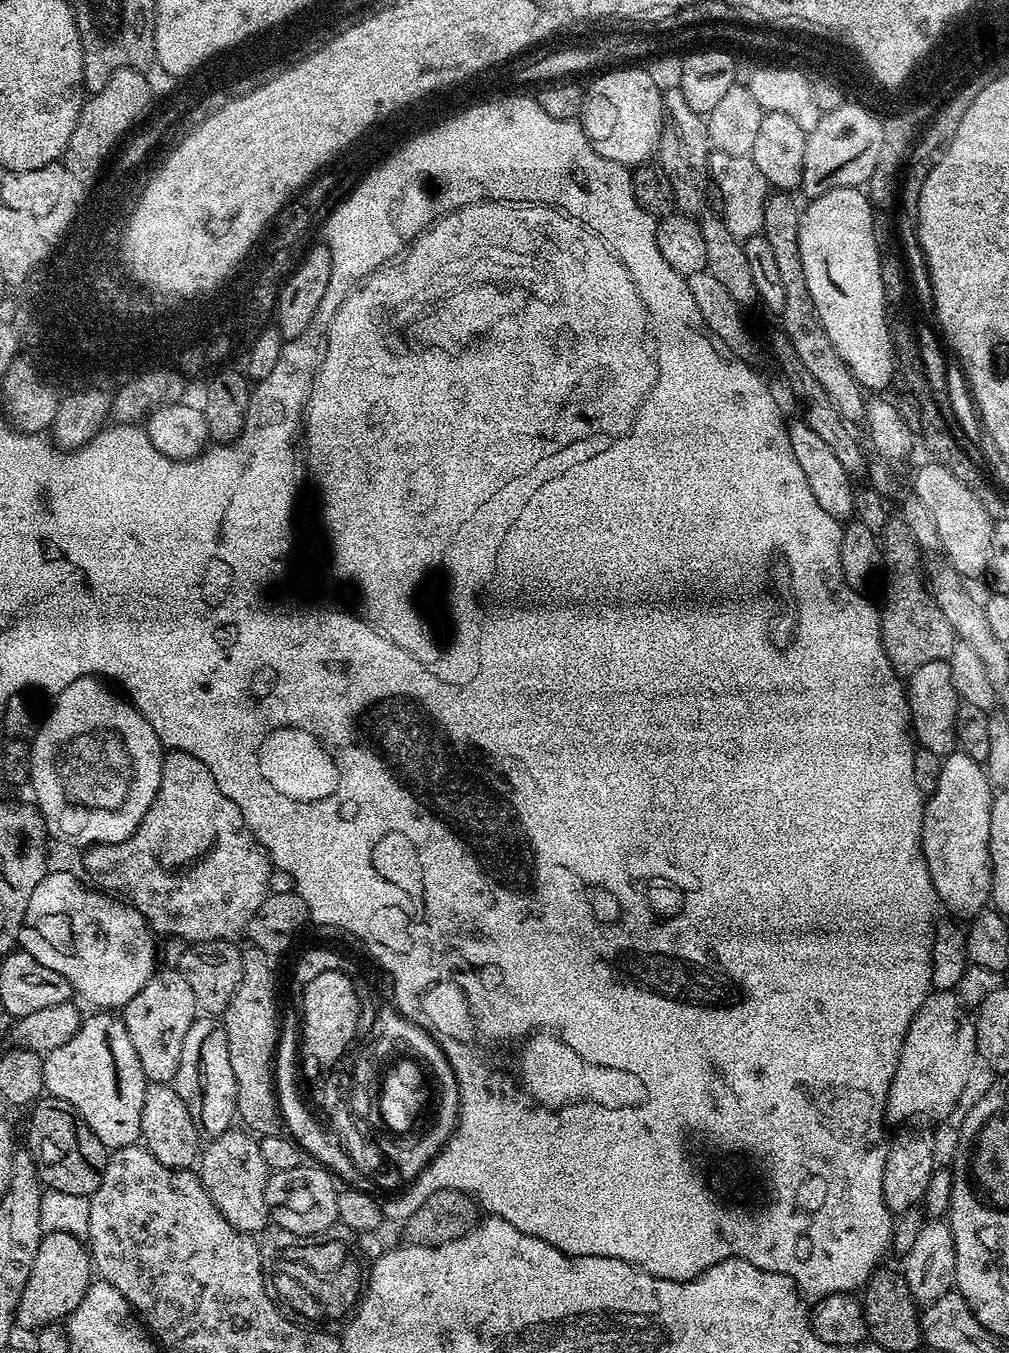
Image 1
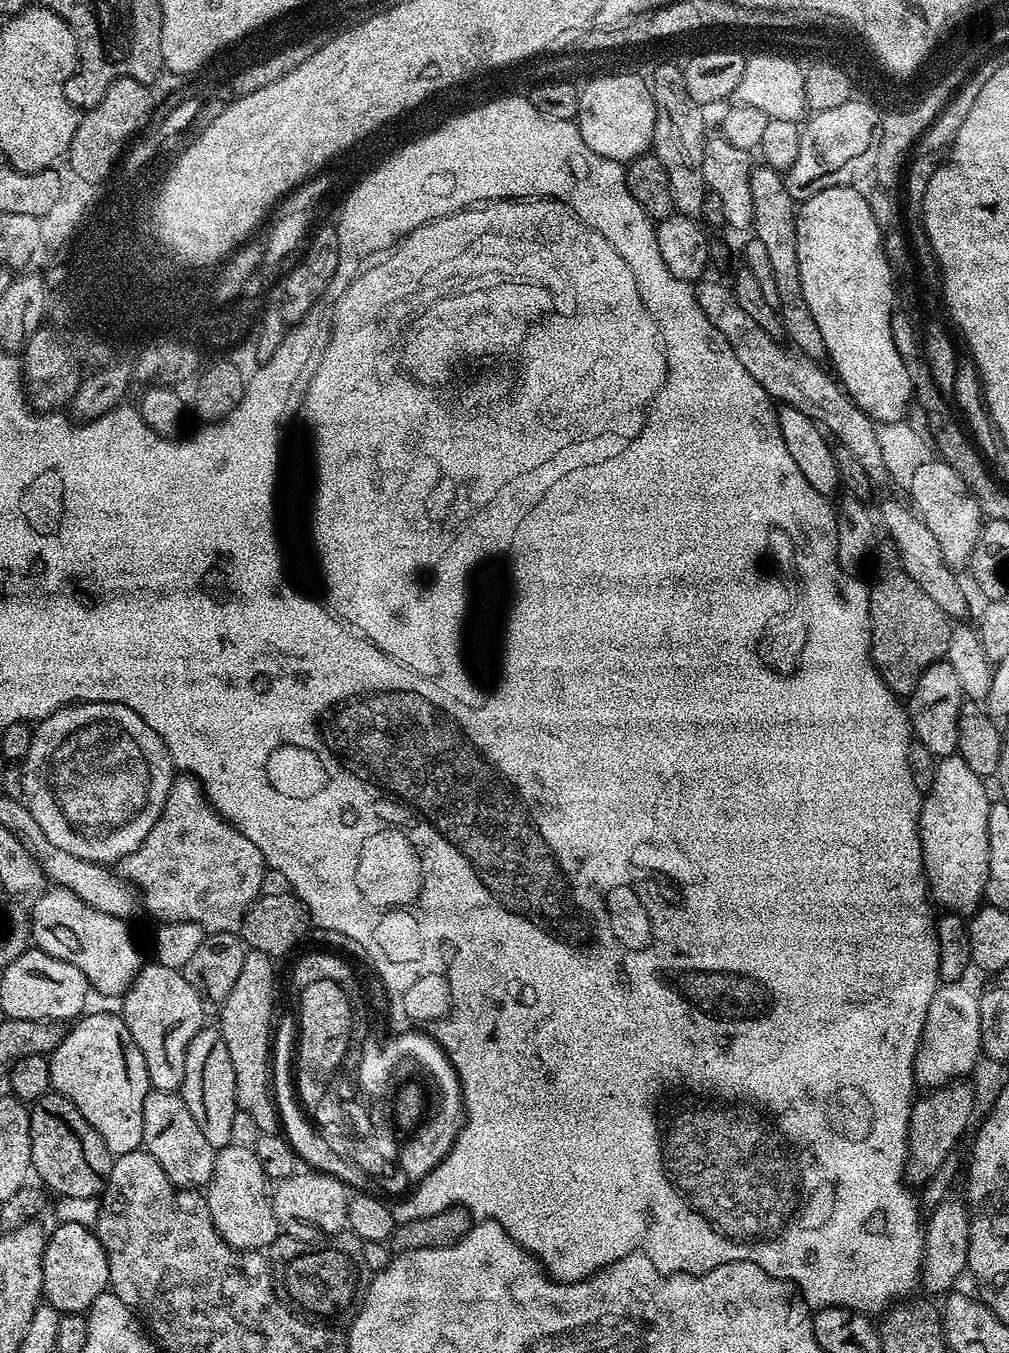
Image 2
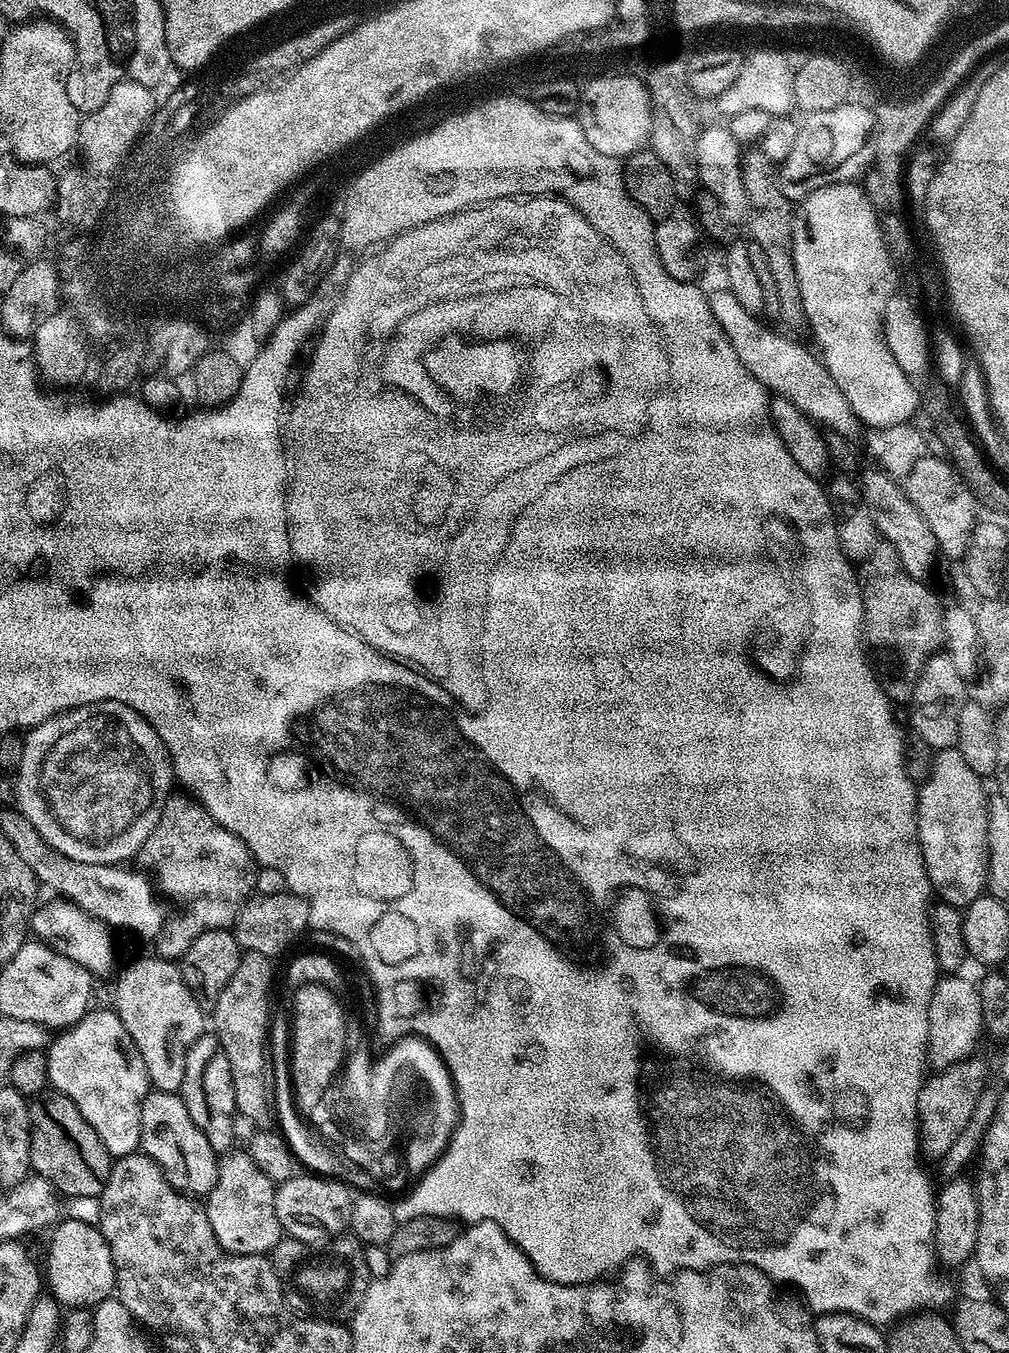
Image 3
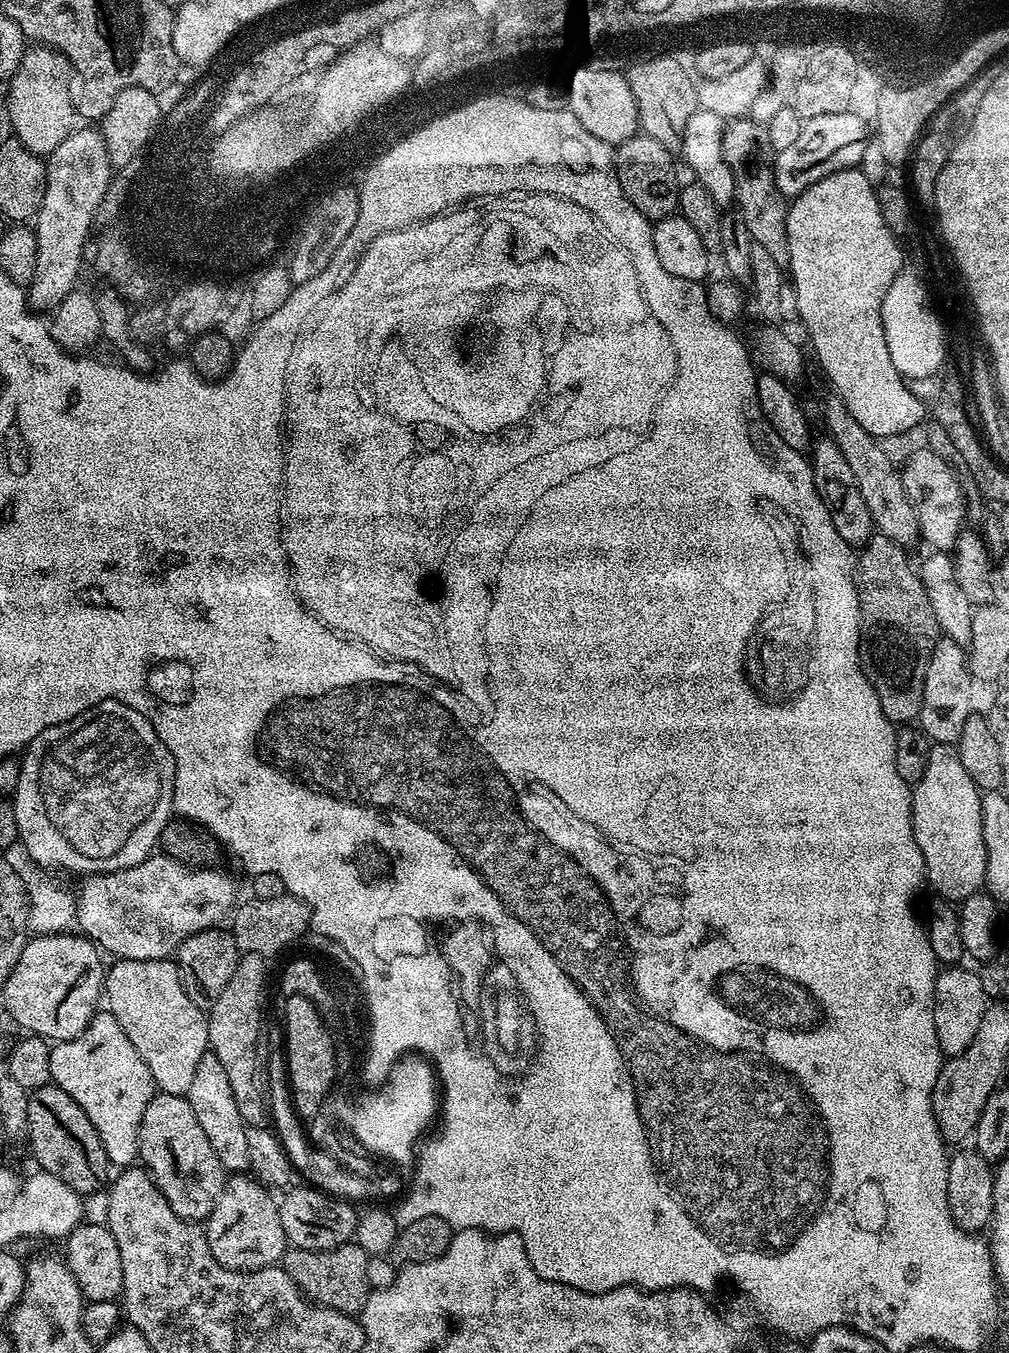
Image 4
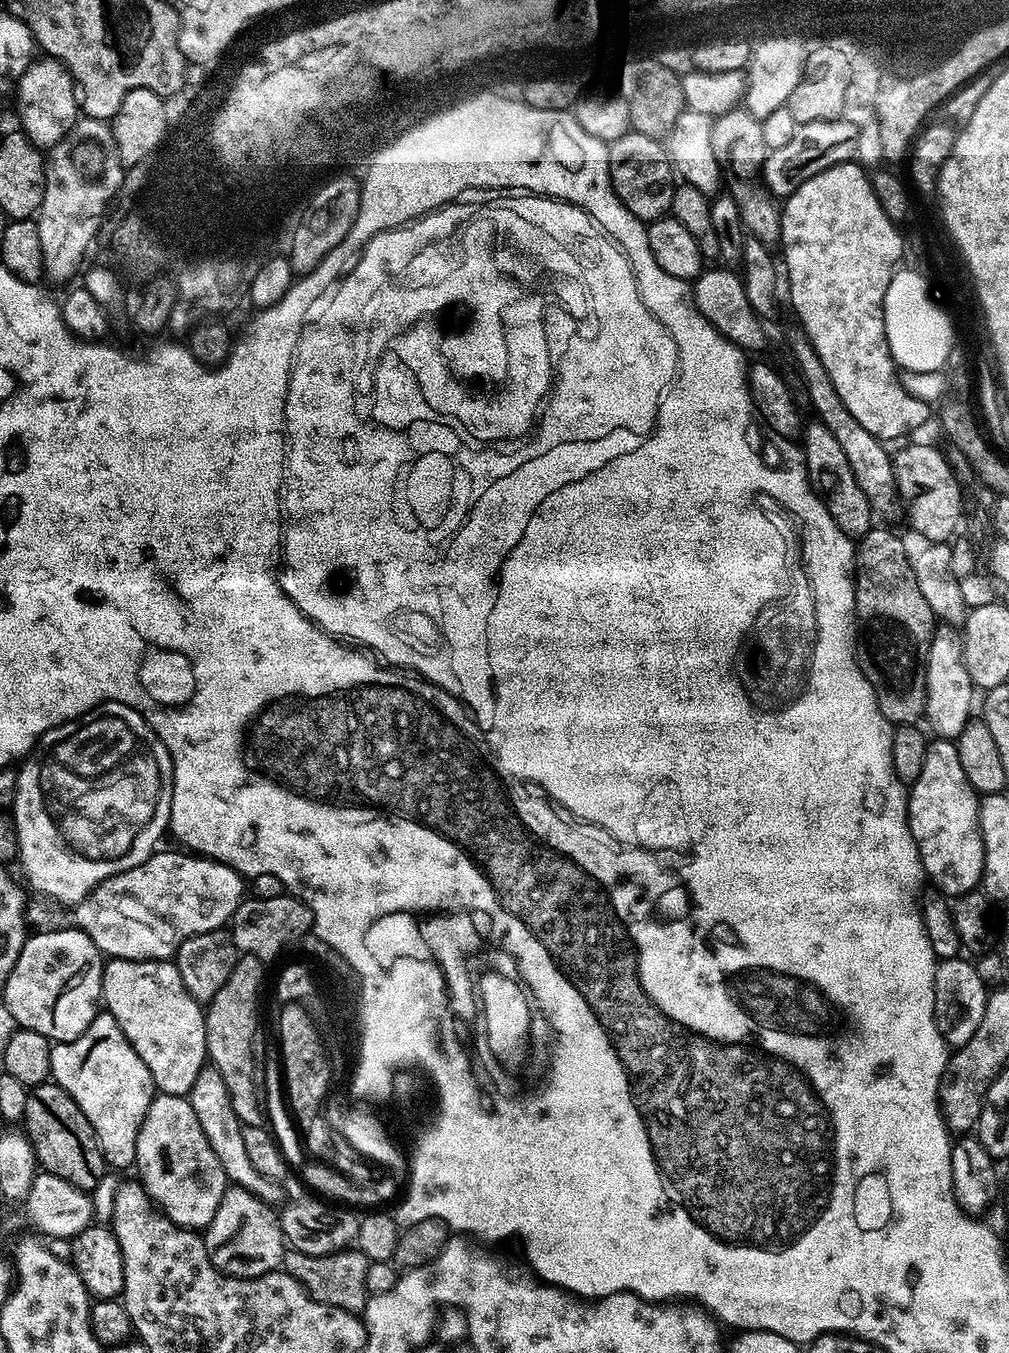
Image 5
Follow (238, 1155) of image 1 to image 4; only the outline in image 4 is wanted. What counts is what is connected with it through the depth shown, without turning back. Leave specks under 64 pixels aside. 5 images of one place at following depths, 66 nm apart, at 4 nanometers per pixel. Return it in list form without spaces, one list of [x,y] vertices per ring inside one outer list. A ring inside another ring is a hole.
[[[232,1174],[225,1179],[222,1194],[214,1202],[212,1212],[203,1225],[210,1246],[210,1254],[219,1264],[230,1270],[253,1272],[281,1263],[289,1247],[282,1230],[282,1218],[273,1193],[259,1180],[248,1174]]]

